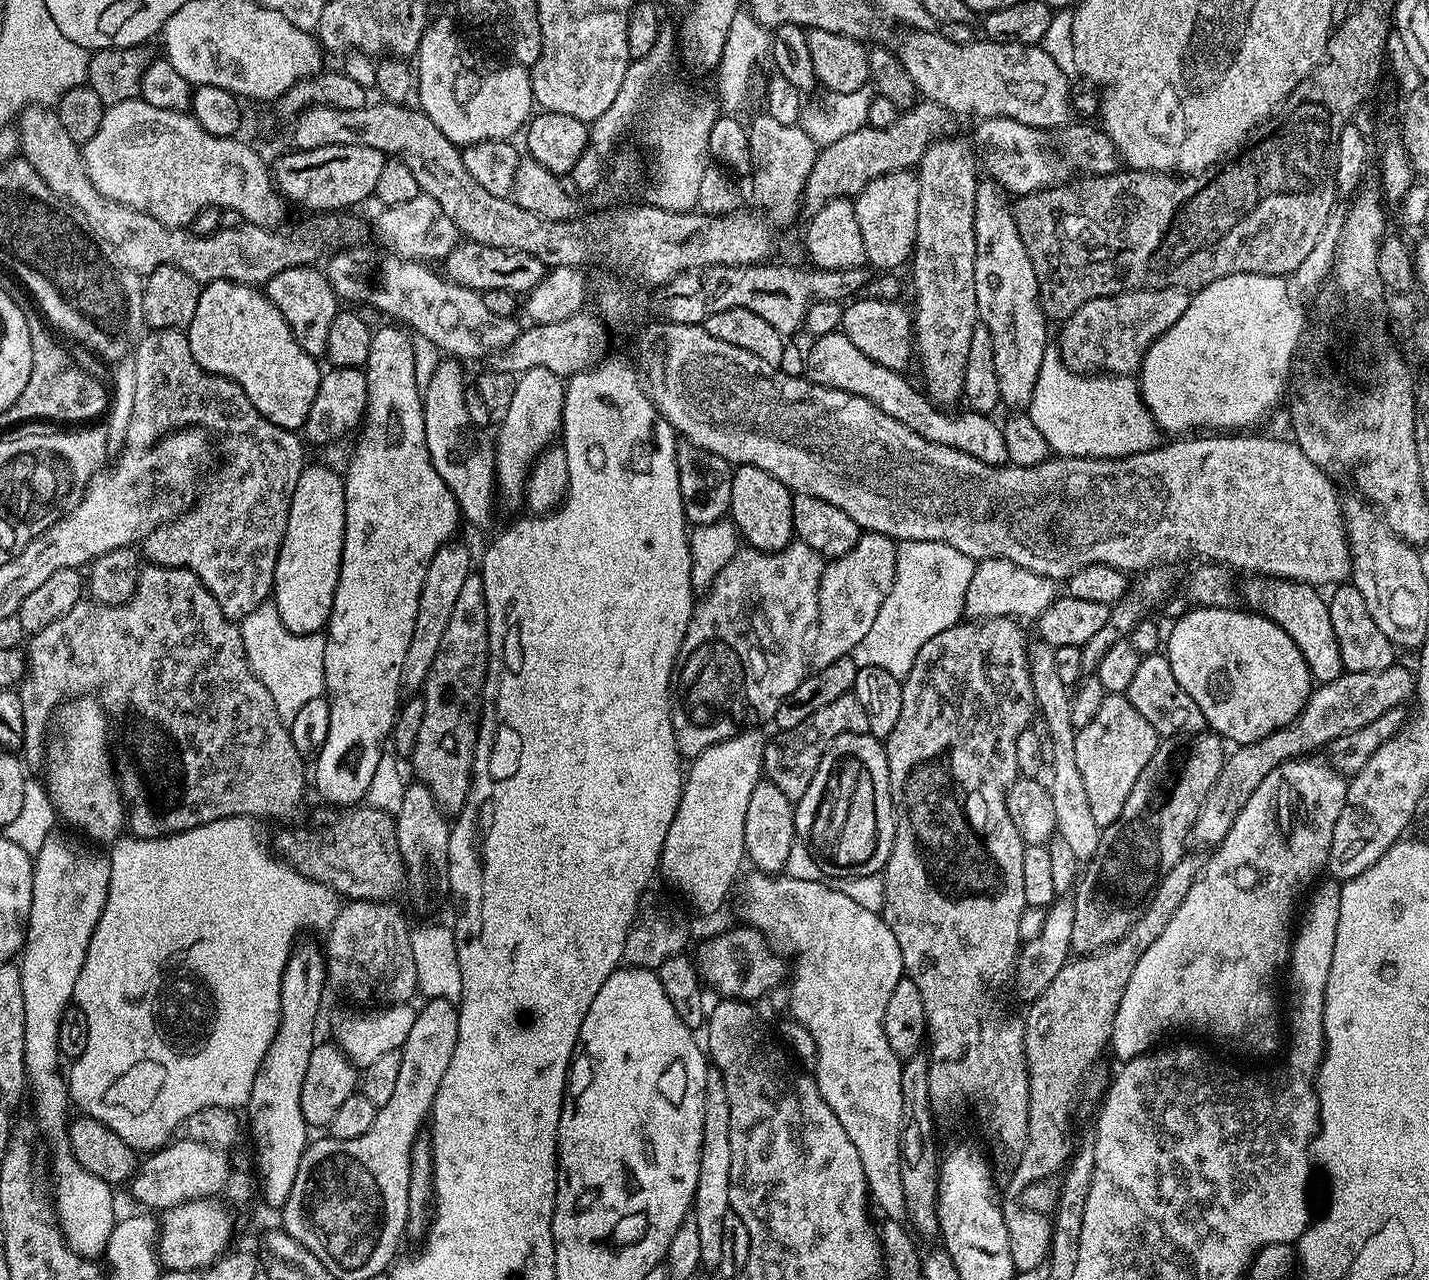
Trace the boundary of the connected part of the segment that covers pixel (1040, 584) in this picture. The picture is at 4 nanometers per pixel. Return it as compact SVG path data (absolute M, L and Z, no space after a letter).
M998 558L981 560L977 563L974 578L970 578L970 586L966 590L964 616L976 622L989 620L995 616L1010 616L1021 621L1036 622L1039 621L1040 615L1058 599L1056 588L1058 588L1057 581L1042 574L1034 574L1009 560Z

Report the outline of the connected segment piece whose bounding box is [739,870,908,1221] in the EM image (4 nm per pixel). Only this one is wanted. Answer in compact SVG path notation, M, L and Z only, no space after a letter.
M757 870L749 871L749 876L743 877L740 888L740 912L745 916L747 923L751 927L757 928L768 937L769 941L788 940L788 944L797 952L796 965L790 968L790 1004L788 1012L795 1023L802 1025L814 1038L816 1043L816 1059L814 1061L814 1079L822 1098L826 1098L826 1106L838 1114L838 1122L842 1122L842 1130L846 1130L846 1135L850 1142L854 1142L854 1150L858 1150L858 1158L862 1158L862 1170L866 1174L868 1183L868 1195L871 1203L876 1204L885 1213L889 1220L903 1221L908 1216L906 1210L906 1197L902 1192L902 1170L900 1169L900 1151L898 1150L898 1121L902 1118L902 1062L890 1050L890 1042L886 1042L886 1030L884 1029L884 1019L886 1018L886 1002L890 1002L890 994L894 994L894 986L898 986L900 980L905 979L904 963L902 962L902 950L898 950L898 942L894 934L890 931L890 926L886 926L883 915L880 912L871 912L865 907L858 905L846 894L840 893L833 888L831 883L823 879L818 881L799 881L785 874L769 874Z

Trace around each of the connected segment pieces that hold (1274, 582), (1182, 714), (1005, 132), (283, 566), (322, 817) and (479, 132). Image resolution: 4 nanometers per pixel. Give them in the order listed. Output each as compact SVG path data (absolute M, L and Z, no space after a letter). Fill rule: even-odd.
M1252 576L1248 580L1244 586L1244 594L1249 602L1247 605L1259 610L1290 635L1292 641L1302 651L1303 657L1306 659L1307 668L1310 670L1313 679L1316 679L1319 683L1324 683L1342 676L1344 671L1341 662L1341 651L1338 648L1334 626L1331 625L1327 599L1323 595L1320 596L1319 592L1321 591L1312 584L1298 583L1296 580L1284 580L1278 577Z
M1145 655L1140 661L1138 671L1134 673L1126 695L1134 710L1138 710L1138 714L1142 714L1142 718L1146 718L1150 726L1154 726L1157 737L1187 737L1193 732L1205 731L1202 710L1198 710L1198 702L1194 702L1194 698L1190 698L1190 694L1186 694L1182 686L1178 686L1178 678L1174 678L1174 670L1170 670L1167 655Z
M984 118L976 128L974 152L991 179L998 181L1004 191L1019 198L1043 188L1067 181L1070 176L1061 155L1055 147L1044 141L1045 133L1010 118ZM984 163L984 164L983 164Z
M309 463L294 486L286 534L274 566L272 596L286 630L305 636L327 629L342 566L345 530L344 476L322 464Z
M332 806L323 807L313 814L312 821L305 828L281 827L284 829L276 836L275 851L284 863L289 864L306 879L317 880L319 884L325 884L348 900L396 898L396 895L406 888L406 873L404 859L398 850L398 834L393 813L380 806L348 806L343 810Z
M440 16L437 20L435 17L422 34L420 50L414 57L414 84L418 94L420 90L418 107L442 134L446 134L446 138L450 138L450 142L458 146L481 144L487 140L507 141L516 131L519 133L533 115L531 71L523 64L491 60L456 29L457 21L453 20L448 16Z

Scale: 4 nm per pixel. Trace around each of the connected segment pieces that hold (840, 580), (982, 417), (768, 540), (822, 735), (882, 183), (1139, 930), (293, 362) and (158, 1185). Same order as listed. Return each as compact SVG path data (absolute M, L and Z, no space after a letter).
M864 532L856 545L837 560L828 560L820 579L820 619L810 640L810 660L816 668L849 655L866 638L890 586L894 586L897 541L877 532Z
M840 330L817 336L811 342L812 349L808 348L806 352L806 376L815 384L834 390L846 390L874 402L874 406L878 406L882 414L890 414L890 418L902 422L902 426L914 430L919 436L926 438L926 442L957 448L978 458L978 462L1001 466L1009 463L1003 427L999 423L995 424L991 415L963 410L957 416L951 416L948 413L951 411L941 410L918 388L916 390L908 382L907 375L880 366L878 362L862 354Z
M741 464L733 471L728 510L737 533L747 547L757 548L759 552L777 552L793 543L792 497L793 493L782 486L778 478L766 474L766 470L758 470L758 466Z
M849 694L830 702L830 706L822 706L822 710L814 710L810 718L798 722L798 726L777 731L776 737L769 739L764 745L764 770L763 775L786 798L793 802L802 798L810 787L810 781L818 770L818 762L822 762L822 754L842 734L862 734L867 732L870 721L866 718L866 709L862 702L858 702L855 694Z
M915 171L895 172L882 178L874 178L863 188L854 203L858 214L858 227L862 229L862 246L866 246L866 258L873 269L900 270L909 263L912 249L916 247L916 231L918 230L918 196L919 178Z
M1186 854L1164 877L1152 894L1152 899L1144 905L1138 922L1130 932L1116 944L1094 952L1091 956L1076 956L1058 970L1054 982L1046 986L1046 990L1031 1001L1032 1008L1026 1015L1024 1025L1024 1049L1028 1063L1028 1081L1030 1082L1030 1114L1028 1115L1028 1141L1024 1147L1022 1158L1016 1161L1012 1176L1012 1184L1016 1192L1023 1194L1026 1186L1039 1180L1053 1177L1056 1168L1063 1169L1074 1152L1073 1141L1068 1141L1071 1130L1072 1111L1076 1108L1076 1091L1081 1091L1082 1081L1089 1075L1088 1067L1100 1056L1100 1051L1109 1047L1114 1030L1114 1018L1118 1014L1118 1006L1122 1002L1122 994L1126 994L1126 986L1130 986L1130 974L1134 974L1134 966L1138 966L1138 958L1150 950L1150 945L1166 930L1170 918L1174 918L1174 910L1182 906L1186 894L1190 894L1190 886L1194 886L1198 875L1198 863L1192 854Z
M210 280L201 287L198 298L198 310L194 310L194 318L188 323L186 335L190 342L190 354L198 366L215 376L224 376L233 380L250 398L254 407L267 420L283 428L303 429L306 414L310 414L310 406L314 406L314 394L318 394L318 386L322 375L317 357L306 354L302 346L294 338L286 318L270 302L270 298L259 287L251 284L235 284L229 280Z
M183 1138L173 1139L164 1145L163 1148L145 1155L139 1161L136 1175L130 1181L130 1189L132 1188L132 1196L140 1204L145 1204L145 1209L156 1210L152 1208L160 1208L159 1210L167 1210L176 1207L182 1203L190 1203L192 1200L207 1200L215 1197L220 1192L225 1191L228 1177L234 1171L234 1165L228 1161L229 1153L222 1148L214 1146L206 1146L202 1142L194 1142L193 1140L185 1140Z

